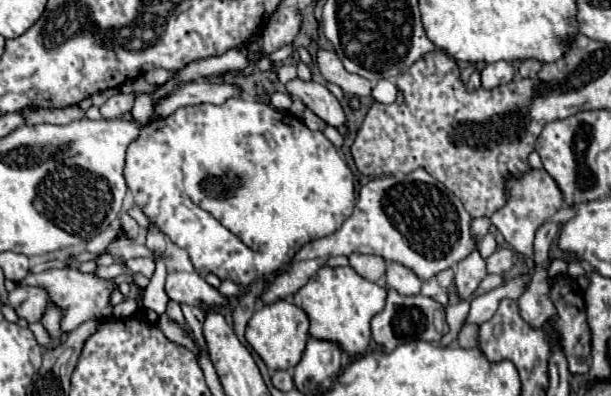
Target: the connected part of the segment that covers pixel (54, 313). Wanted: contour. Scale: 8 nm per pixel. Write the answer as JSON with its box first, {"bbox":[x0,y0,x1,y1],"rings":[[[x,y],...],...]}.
{"bbox":[40,299,64,341],"rings":[[[48,299],[46,311],[44,311],[40,323],[44,325],[44,329],[48,331],[50,339],[54,339],[54,341],[60,341],[60,337],[62,337],[62,329],[60,329],[62,317],[64,317],[64,311],[62,311],[62,309],[52,301],[52,299]]]}

